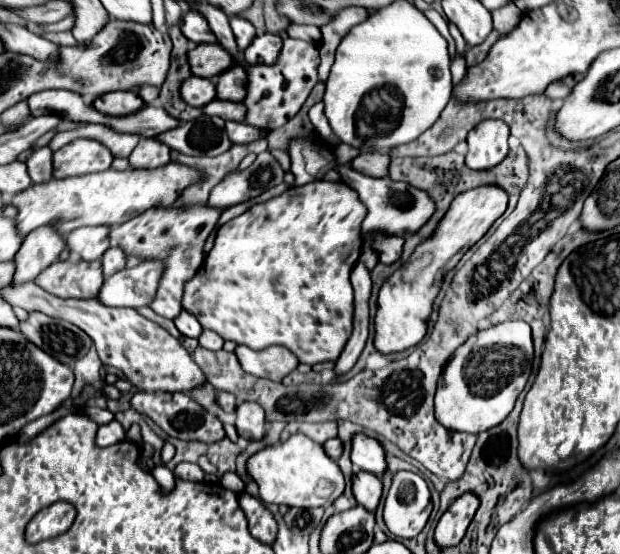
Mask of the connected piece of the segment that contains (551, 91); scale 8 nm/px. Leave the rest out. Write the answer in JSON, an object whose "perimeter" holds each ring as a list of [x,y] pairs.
{"perimeter":[[[572,75],[572,77],[564,77],[560,81],[554,81],[552,85],[548,85],[548,89],[542,95],[548,99],[564,99],[570,93],[570,89],[574,87],[574,83],[580,81],[580,77],[582,75]]]}

